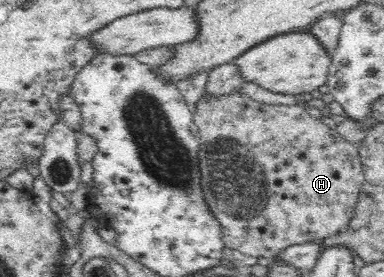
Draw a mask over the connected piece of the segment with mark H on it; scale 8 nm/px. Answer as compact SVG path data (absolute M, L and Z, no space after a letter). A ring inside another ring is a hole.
M241 89L232 92L232 94L222 94L220 96L209 96L205 91L200 96L200 100L196 102L193 110L194 124L198 127L198 136L201 138L200 146L200 167L202 176L203 195L214 213L214 216L221 224L222 240L226 248L237 250L243 255L249 257L264 257L271 259L280 254L285 248L304 244L314 238L333 236L346 226L354 215L354 207L356 206L358 194L365 183L363 175L363 164L359 155L359 145L346 141L336 129L332 129L322 123L321 120L312 118L299 105L270 105L265 102L255 101Z

